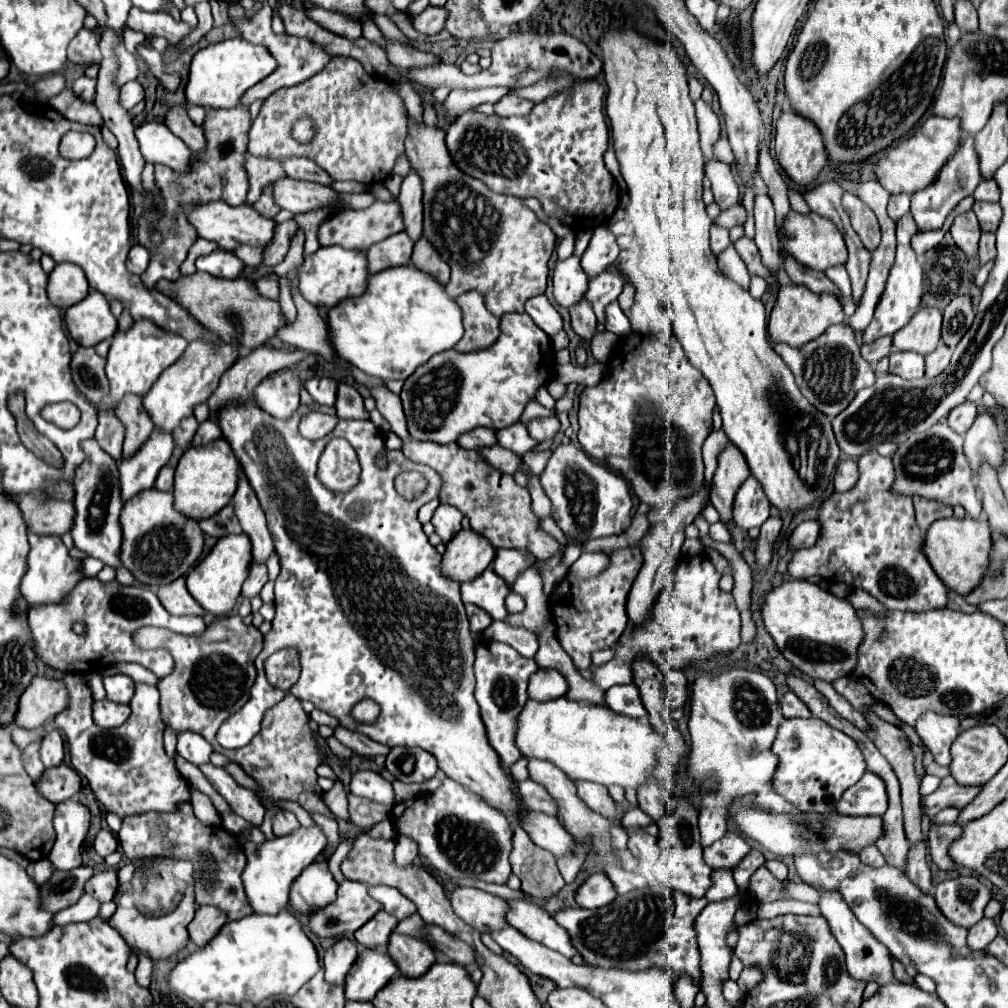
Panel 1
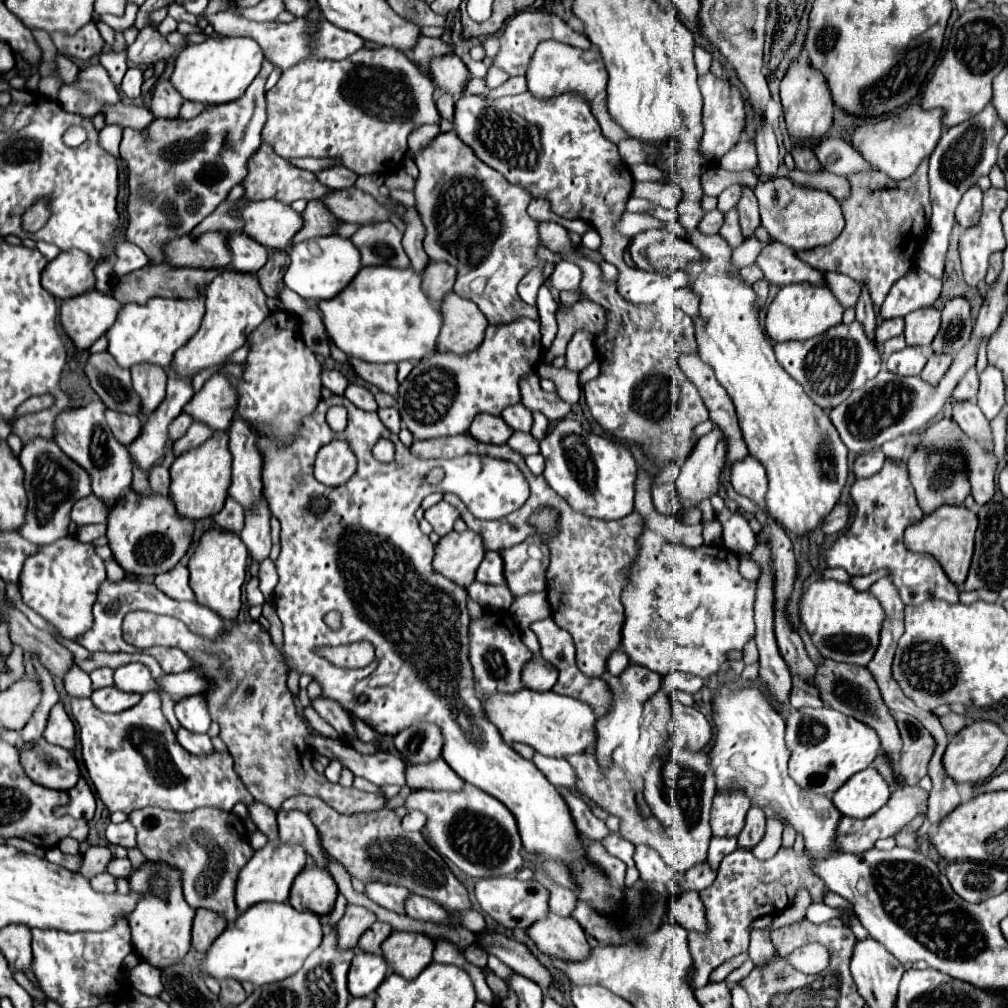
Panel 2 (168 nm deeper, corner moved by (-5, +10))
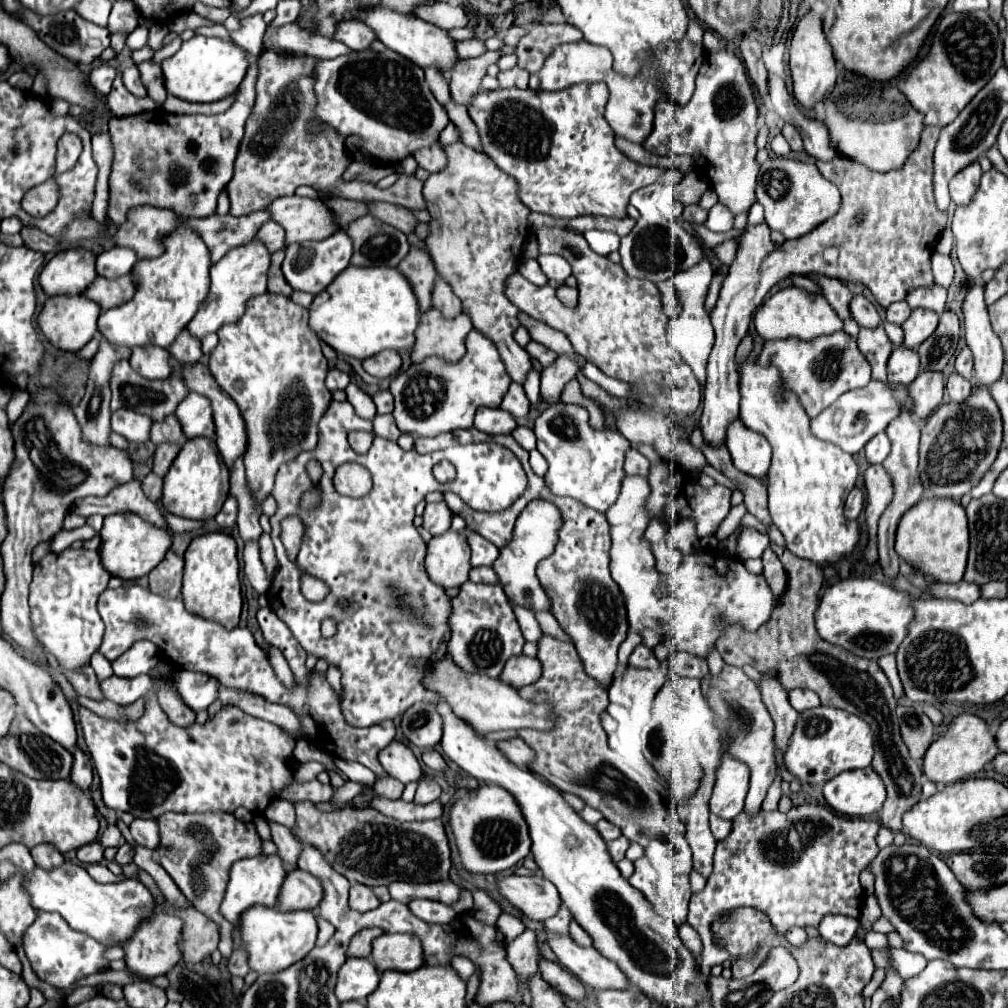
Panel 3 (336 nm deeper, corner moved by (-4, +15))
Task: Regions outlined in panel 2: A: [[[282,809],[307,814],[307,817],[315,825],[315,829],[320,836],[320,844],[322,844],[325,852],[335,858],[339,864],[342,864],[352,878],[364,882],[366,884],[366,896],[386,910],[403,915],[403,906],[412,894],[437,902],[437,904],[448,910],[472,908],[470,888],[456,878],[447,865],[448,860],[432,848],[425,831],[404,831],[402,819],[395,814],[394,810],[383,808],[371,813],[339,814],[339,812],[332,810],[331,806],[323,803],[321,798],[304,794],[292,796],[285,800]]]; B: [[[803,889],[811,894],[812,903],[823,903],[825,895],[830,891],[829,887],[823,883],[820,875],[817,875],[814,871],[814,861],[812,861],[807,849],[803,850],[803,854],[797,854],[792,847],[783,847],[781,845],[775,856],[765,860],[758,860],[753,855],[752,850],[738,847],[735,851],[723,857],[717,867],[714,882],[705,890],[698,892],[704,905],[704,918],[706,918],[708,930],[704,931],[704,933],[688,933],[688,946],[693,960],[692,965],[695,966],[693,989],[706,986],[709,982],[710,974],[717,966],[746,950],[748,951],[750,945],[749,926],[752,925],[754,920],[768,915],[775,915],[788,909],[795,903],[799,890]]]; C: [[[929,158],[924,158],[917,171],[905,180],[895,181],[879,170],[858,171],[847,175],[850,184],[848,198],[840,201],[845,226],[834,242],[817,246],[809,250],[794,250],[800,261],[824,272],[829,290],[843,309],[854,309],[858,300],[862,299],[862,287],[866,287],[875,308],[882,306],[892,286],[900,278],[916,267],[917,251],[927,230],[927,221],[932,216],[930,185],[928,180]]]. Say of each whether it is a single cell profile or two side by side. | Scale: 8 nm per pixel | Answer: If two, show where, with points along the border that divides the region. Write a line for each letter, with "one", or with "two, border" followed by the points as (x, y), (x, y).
A: two, border (366, 884), (371, 881), (391, 883), (406, 887), (412, 893)
B: one
C: two, border (824, 273), (844, 273), (858, 281), (862, 286)

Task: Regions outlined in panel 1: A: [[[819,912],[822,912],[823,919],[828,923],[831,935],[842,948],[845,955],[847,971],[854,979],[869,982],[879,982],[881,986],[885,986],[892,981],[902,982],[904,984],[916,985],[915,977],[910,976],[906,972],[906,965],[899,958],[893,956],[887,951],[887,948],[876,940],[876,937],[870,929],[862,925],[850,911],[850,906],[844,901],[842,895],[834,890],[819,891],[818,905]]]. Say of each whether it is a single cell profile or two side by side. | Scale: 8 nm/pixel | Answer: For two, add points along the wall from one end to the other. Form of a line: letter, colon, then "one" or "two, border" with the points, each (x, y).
A: two, border (890, 953), (891, 974), (895, 980)

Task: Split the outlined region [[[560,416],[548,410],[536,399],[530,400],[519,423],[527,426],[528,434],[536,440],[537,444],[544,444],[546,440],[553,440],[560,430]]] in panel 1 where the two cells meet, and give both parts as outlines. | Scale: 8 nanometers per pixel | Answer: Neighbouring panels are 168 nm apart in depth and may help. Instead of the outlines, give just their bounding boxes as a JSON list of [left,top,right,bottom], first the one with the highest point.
[[519,399,555,426],[527,416,560,444]]

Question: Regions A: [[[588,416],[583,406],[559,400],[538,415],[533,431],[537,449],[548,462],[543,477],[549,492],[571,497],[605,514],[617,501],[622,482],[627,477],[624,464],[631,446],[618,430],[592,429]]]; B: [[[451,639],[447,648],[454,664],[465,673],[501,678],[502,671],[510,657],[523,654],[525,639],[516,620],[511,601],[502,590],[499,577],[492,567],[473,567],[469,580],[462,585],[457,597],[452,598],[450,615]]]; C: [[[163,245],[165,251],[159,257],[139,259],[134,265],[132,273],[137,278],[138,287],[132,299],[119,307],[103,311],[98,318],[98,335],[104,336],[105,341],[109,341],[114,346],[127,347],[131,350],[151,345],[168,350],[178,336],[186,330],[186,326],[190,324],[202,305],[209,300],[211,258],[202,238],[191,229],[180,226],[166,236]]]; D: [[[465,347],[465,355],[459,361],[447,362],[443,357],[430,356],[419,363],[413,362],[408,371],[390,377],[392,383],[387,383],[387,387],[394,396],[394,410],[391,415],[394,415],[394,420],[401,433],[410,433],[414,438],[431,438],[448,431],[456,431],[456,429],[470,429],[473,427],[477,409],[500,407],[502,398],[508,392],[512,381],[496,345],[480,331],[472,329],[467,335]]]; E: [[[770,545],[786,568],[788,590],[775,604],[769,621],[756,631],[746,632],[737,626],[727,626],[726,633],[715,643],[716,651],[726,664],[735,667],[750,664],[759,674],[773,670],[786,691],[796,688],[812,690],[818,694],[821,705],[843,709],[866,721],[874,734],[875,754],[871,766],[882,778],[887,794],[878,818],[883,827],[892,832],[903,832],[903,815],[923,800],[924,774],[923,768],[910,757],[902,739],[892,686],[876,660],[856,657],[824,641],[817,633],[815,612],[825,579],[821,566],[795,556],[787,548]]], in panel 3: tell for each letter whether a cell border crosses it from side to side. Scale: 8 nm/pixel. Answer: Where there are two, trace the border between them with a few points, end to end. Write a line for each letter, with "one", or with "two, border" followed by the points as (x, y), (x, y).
A: one
B: two, border (469, 580), (484, 582), (499, 584)
C: one
D: one
E: one

